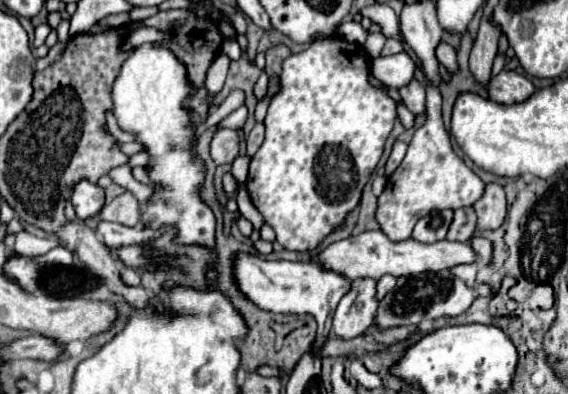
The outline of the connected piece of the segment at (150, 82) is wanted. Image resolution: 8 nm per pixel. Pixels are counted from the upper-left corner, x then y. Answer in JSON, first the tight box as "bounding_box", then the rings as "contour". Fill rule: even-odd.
{"bounding_box":[113,44,215,246],"contour":[[[143,44],[123,62],[121,74],[113,84],[113,114],[119,126],[125,132],[135,134],[153,156],[153,166],[147,170],[151,180],[165,184],[165,188],[155,188],[155,196],[143,210],[141,222],[153,228],[161,224],[177,228],[181,244],[199,242],[211,246],[215,236],[215,216],[197,194],[197,184],[203,180],[203,166],[191,156],[193,130],[187,128],[187,110],[181,108],[185,98],[189,98],[185,66],[181,66],[171,50]]]}

